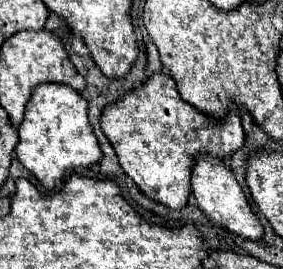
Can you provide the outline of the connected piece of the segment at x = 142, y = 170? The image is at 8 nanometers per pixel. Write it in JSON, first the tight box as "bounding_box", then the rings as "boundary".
{"bounding_box":[100,73,244,209],"boundary":[[[154,73],[142,87],[106,105],[102,109],[100,127],[112,143],[124,173],[134,179],[142,193],[170,209],[182,209],[188,203],[190,173],[200,151],[218,159],[230,159],[244,143],[244,129],[236,105],[228,107],[222,121],[212,119],[182,101],[174,79],[164,73]]]}

